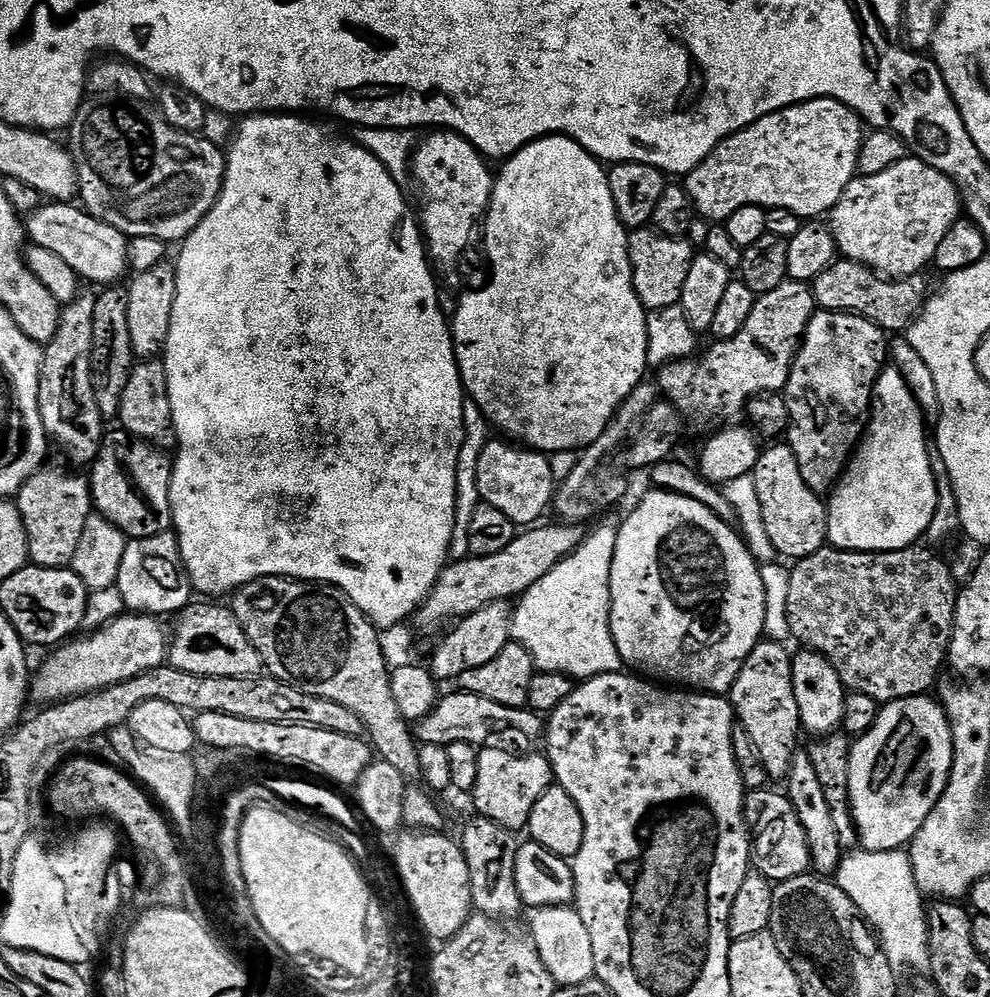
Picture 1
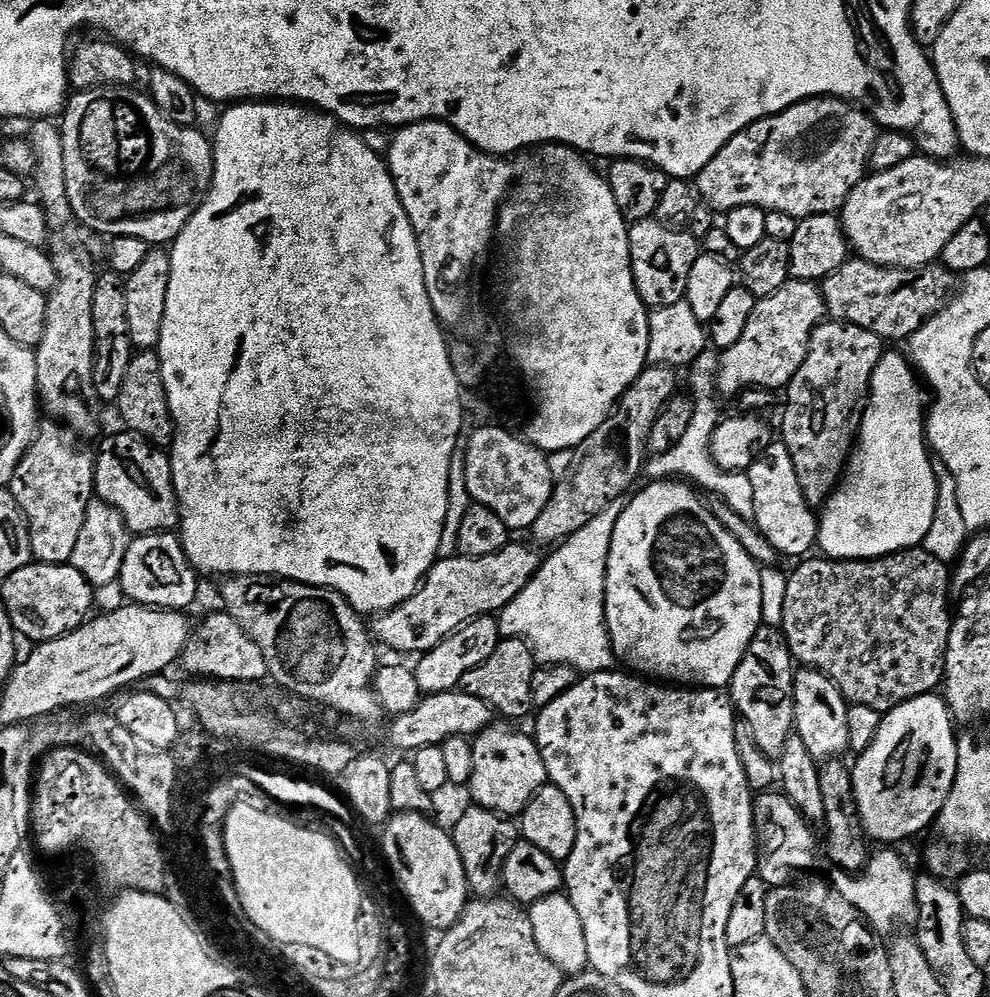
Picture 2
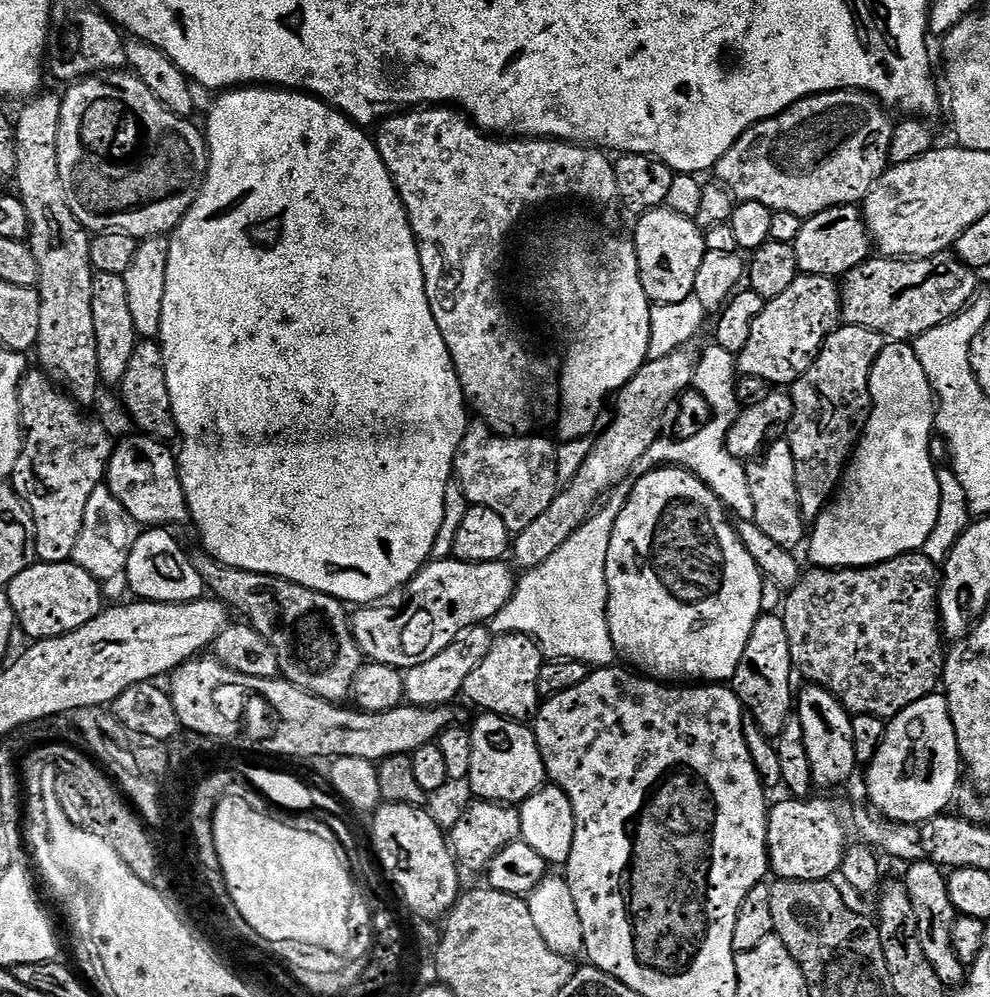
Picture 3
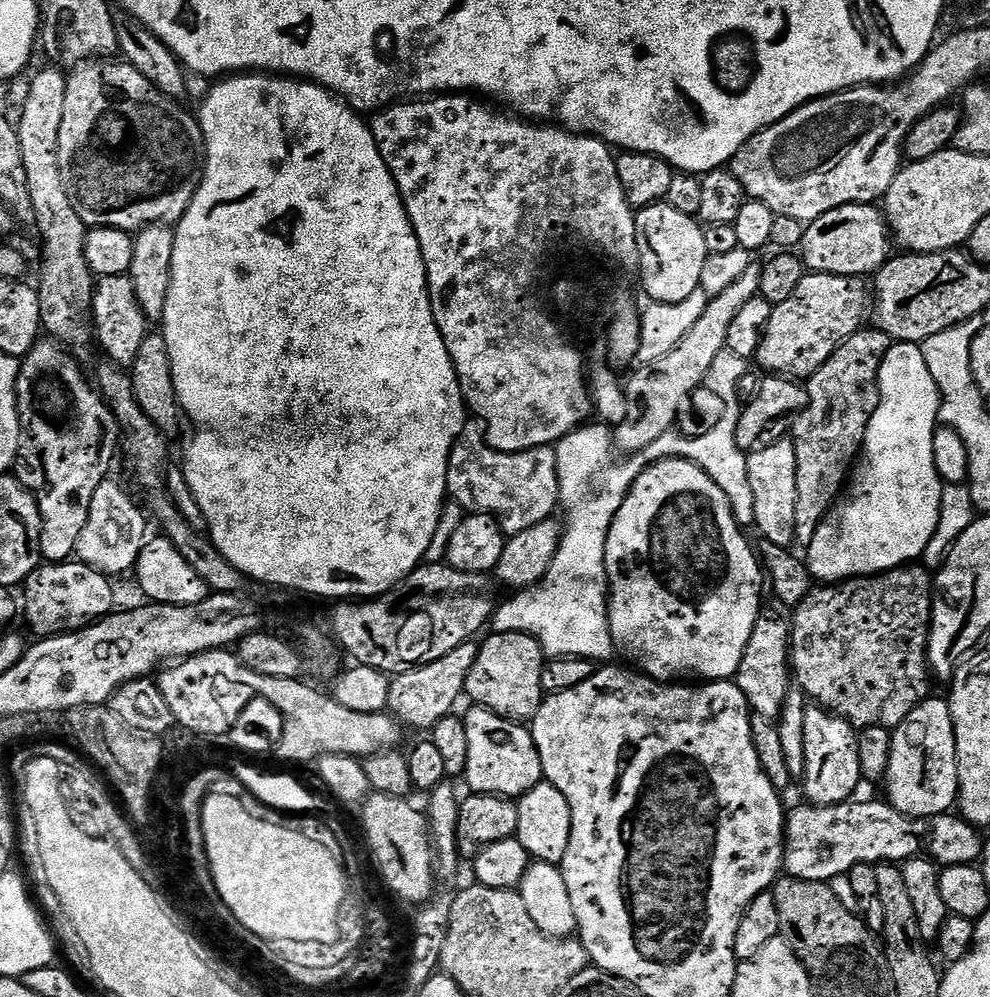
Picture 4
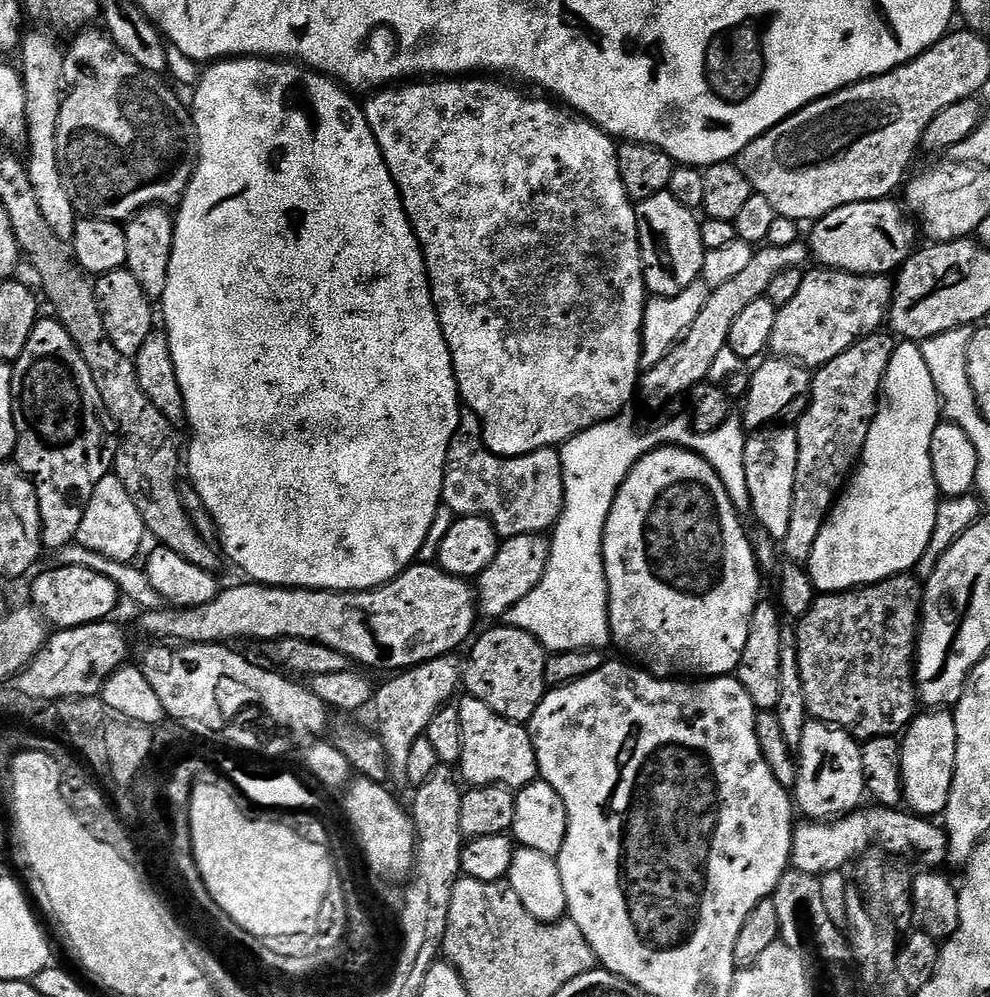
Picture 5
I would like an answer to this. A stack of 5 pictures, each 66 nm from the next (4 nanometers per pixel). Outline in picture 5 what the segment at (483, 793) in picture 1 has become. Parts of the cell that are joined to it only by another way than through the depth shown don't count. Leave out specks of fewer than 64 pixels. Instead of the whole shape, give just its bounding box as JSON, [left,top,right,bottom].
[458,695,537,790]

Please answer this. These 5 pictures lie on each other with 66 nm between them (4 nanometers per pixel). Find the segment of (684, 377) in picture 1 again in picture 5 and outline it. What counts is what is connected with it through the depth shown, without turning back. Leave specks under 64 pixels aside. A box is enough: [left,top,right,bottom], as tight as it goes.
[770,266,892,370]

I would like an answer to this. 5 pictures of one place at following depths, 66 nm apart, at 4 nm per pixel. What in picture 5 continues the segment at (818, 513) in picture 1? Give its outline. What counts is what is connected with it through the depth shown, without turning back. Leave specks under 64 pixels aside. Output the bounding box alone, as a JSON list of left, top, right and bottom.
[744,427,798,542]

